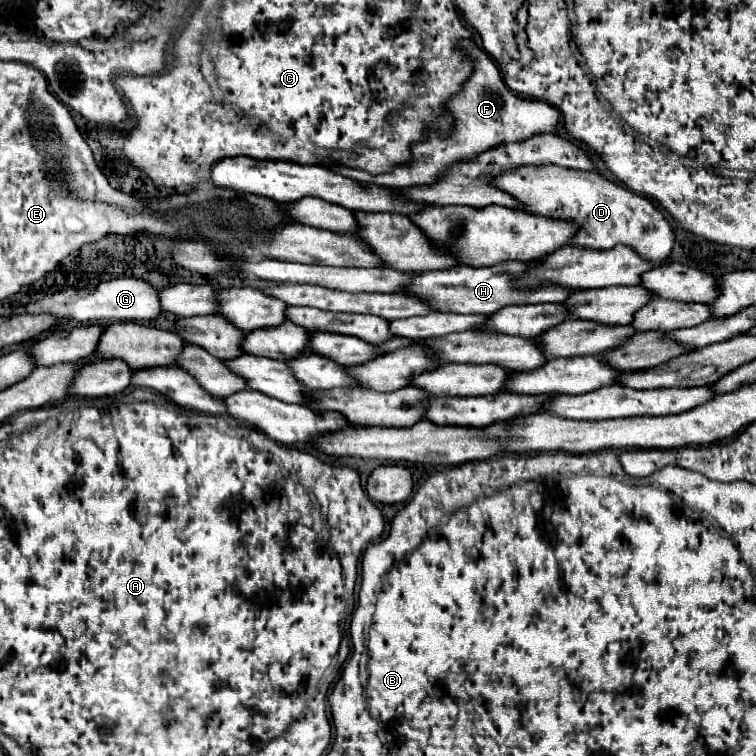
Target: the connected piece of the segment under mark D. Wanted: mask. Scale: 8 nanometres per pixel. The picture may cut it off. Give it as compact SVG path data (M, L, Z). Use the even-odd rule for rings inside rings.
M533 166L505 170L493 184L525 202L525 210L533 214L579 222L581 230L571 240L571 244L575 246L603 250L625 244L653 262L665 260L675 246L675 232L669 220L647 196L631 192L629 188L607 180L601 174L557 166Z

